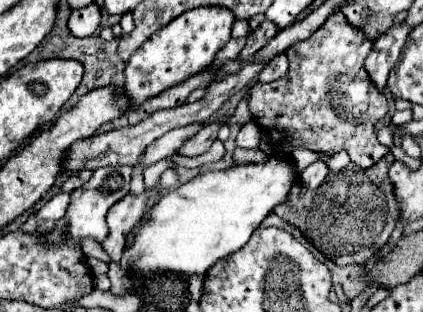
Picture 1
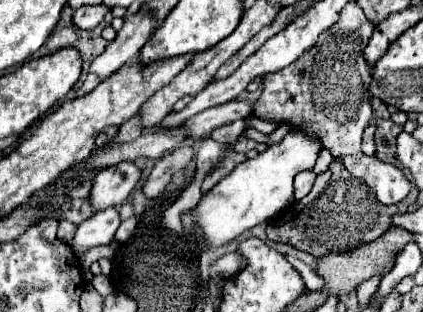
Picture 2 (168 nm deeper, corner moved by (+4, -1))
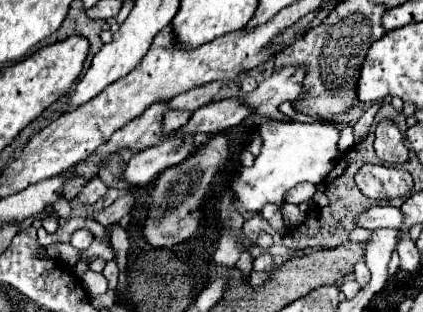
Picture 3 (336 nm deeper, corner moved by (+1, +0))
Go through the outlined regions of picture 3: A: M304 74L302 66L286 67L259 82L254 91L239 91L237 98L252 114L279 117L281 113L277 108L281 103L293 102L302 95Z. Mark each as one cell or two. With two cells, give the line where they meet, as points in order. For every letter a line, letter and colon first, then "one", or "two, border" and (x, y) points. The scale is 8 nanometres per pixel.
A: one

